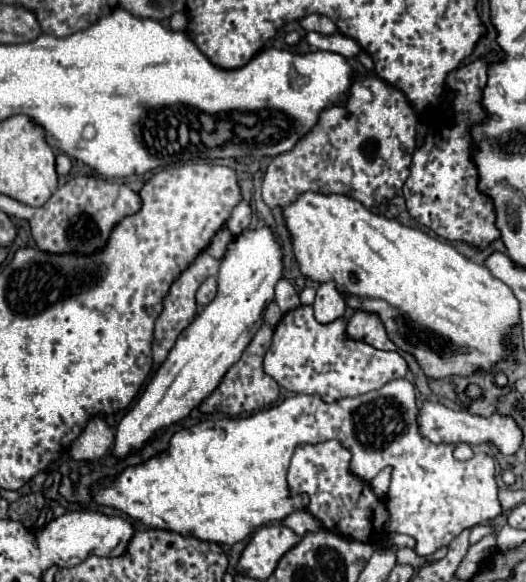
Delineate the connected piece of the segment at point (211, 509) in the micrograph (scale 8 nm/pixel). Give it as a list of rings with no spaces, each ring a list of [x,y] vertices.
[[[408,379],[390,381],[382,389],[358,397],[346,397],[338,403],[324,403],[314,395],[294,395],[284,399],[280,405],[272,405],[248,417],[212,419],[190,429],[182,429],[170,439],[168,453],[152,457],[138,467],[128,467],[110,487],[94,485],[92,491],[98,503],[116,507],[144,525],[178,531],[180,535],[194,535],[202,541],[234,545],[258,527],[282,521],[294,511],[306,509],[308,495],[292,495],[286,481],[290,459],[300,445],[316,445],[336,439],[352,453],[350,471],[356,477],[372,481],[382,469],[392,467],[392,483],[386,497],[386,511],[390,517],[384,523],[384,531],[414,537],[416,553],[420,557],[430,557],[438,549],[448,547],[450,541],[464,529],[472,529],[488,519],[494,519],[502,513],[502,509],[496,495],[498,487],[494,479],[494,461],[486,453],[476,453],[466,463],[454,459],[452,443],[432,443],[418,431],[418,413],[416,387]]]

